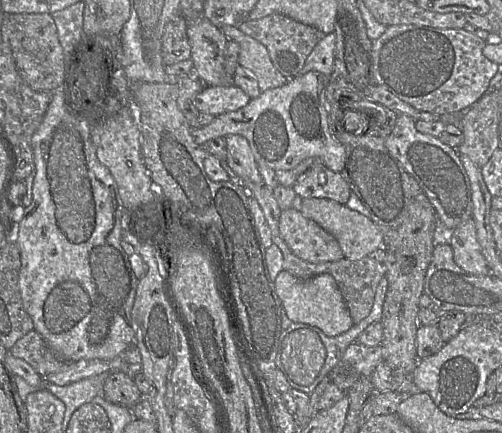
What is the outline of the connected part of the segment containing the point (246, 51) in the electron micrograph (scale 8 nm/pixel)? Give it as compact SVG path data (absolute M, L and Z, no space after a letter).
M237 25L221 28L228 40L240 46L239 65L250 70L257 78L261 92L285 85L289 79L273 64L267 48L256 39L244 34Z

